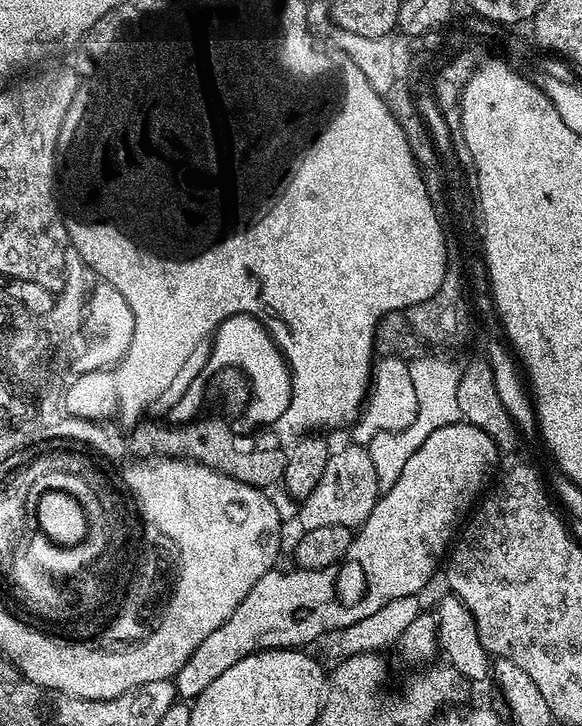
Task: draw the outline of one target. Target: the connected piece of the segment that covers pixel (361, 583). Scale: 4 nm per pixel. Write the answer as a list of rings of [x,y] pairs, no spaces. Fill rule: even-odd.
[[[461,422],[434,430],[410,454],[398,482],[383,489],[374,510],[370,510],[370,518],[355,529],[343,560],[322,570],[273,570],[258,578],[234,614],[214,634],[202,638],[202,646],[194,649],[176,672],[174,683],[179,699],[195,700],[214,678],[251,652],[265,652],[267,648],[300,650],[323,632],[339,633],[398,598],[420,596],[436,567],[441,567],[458,525],[481,495],[480,487],[487,482],[488,471],[500,459],[502,453],[494,438],[486,430],[478,430],[478,426]]]

